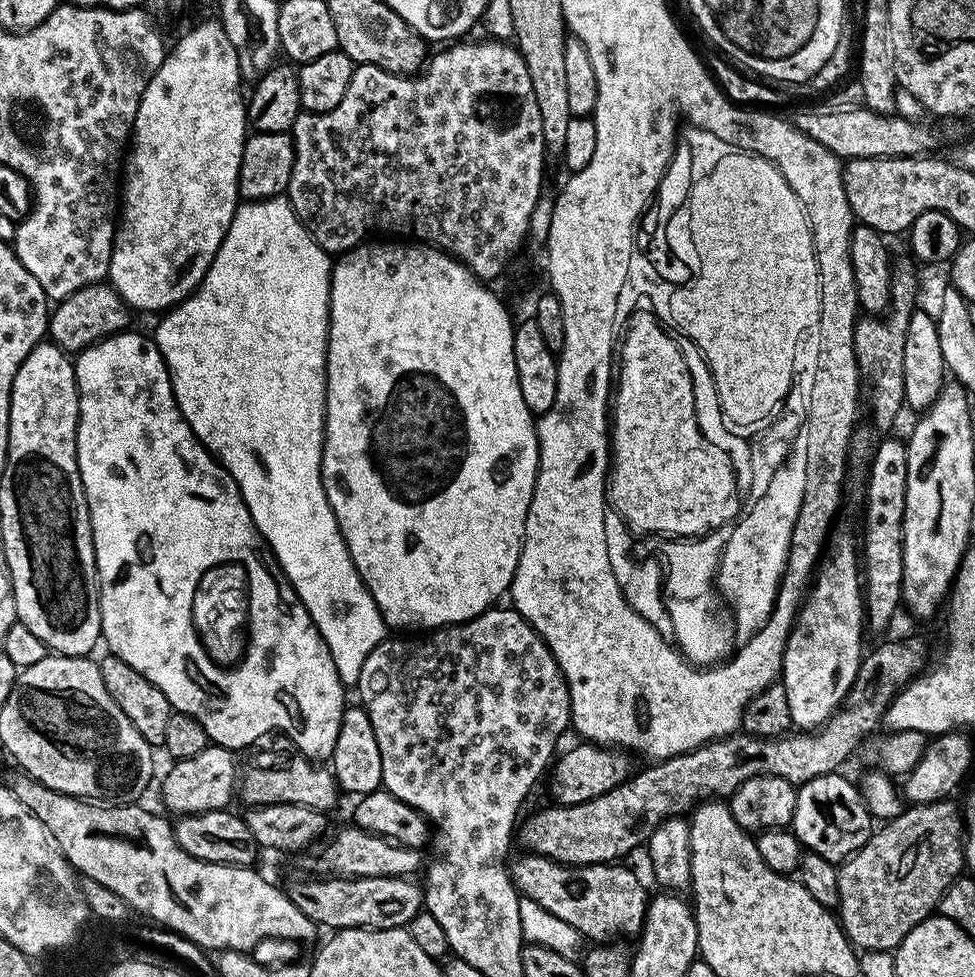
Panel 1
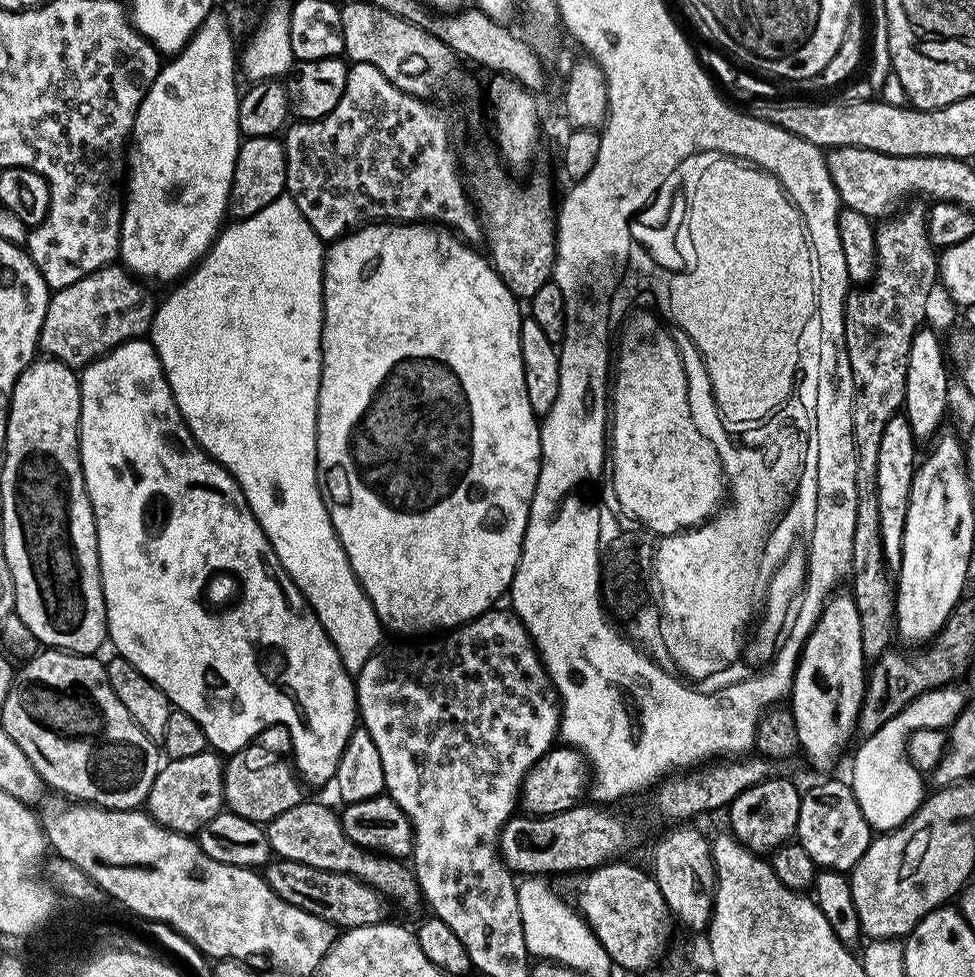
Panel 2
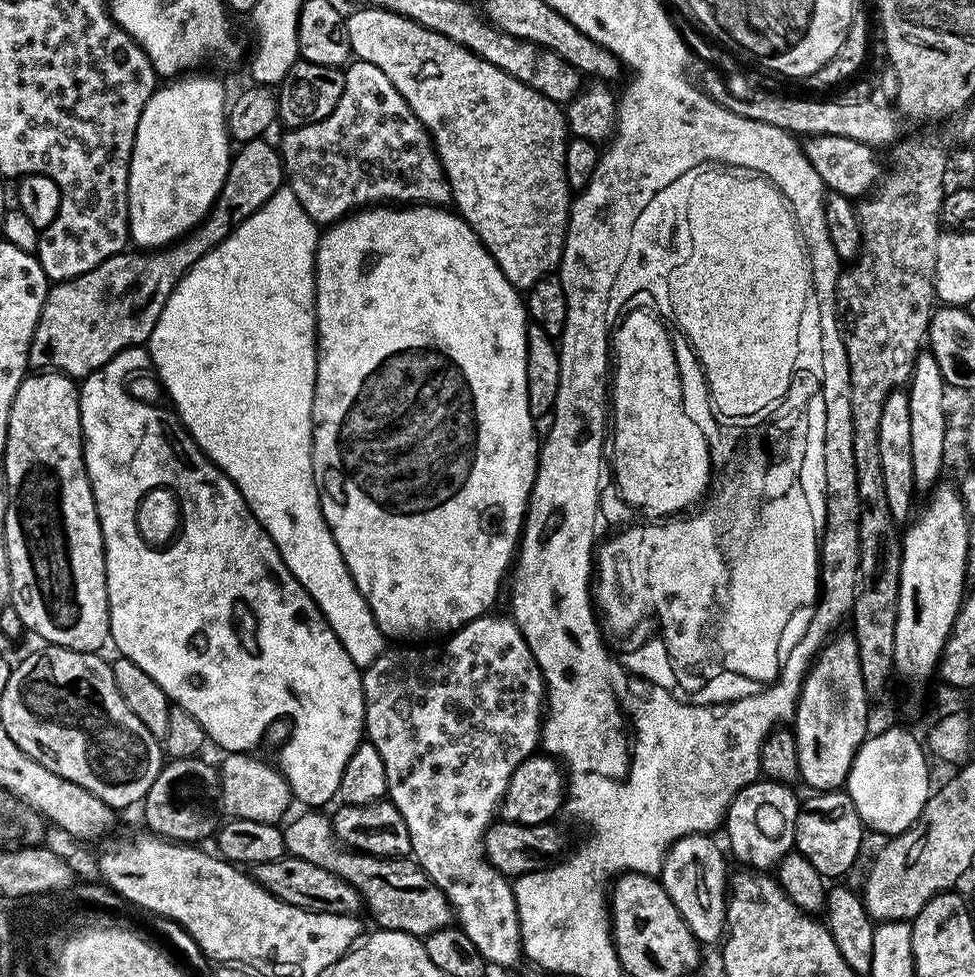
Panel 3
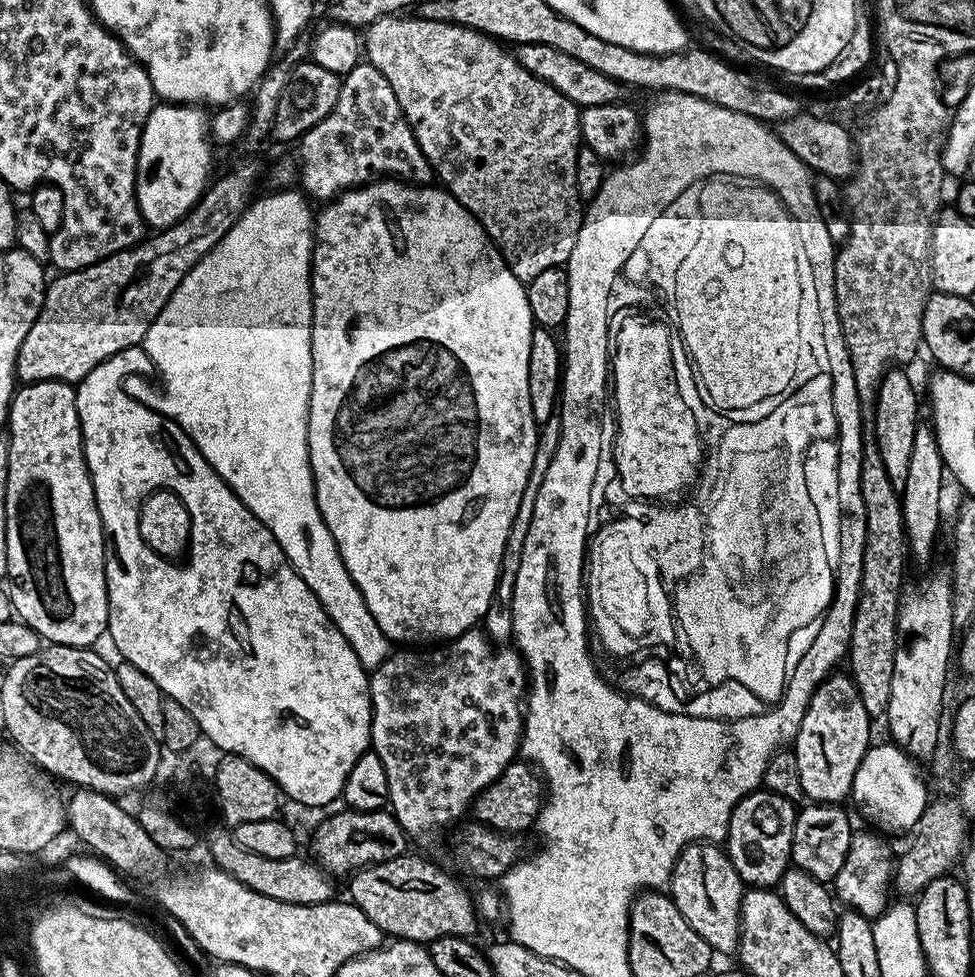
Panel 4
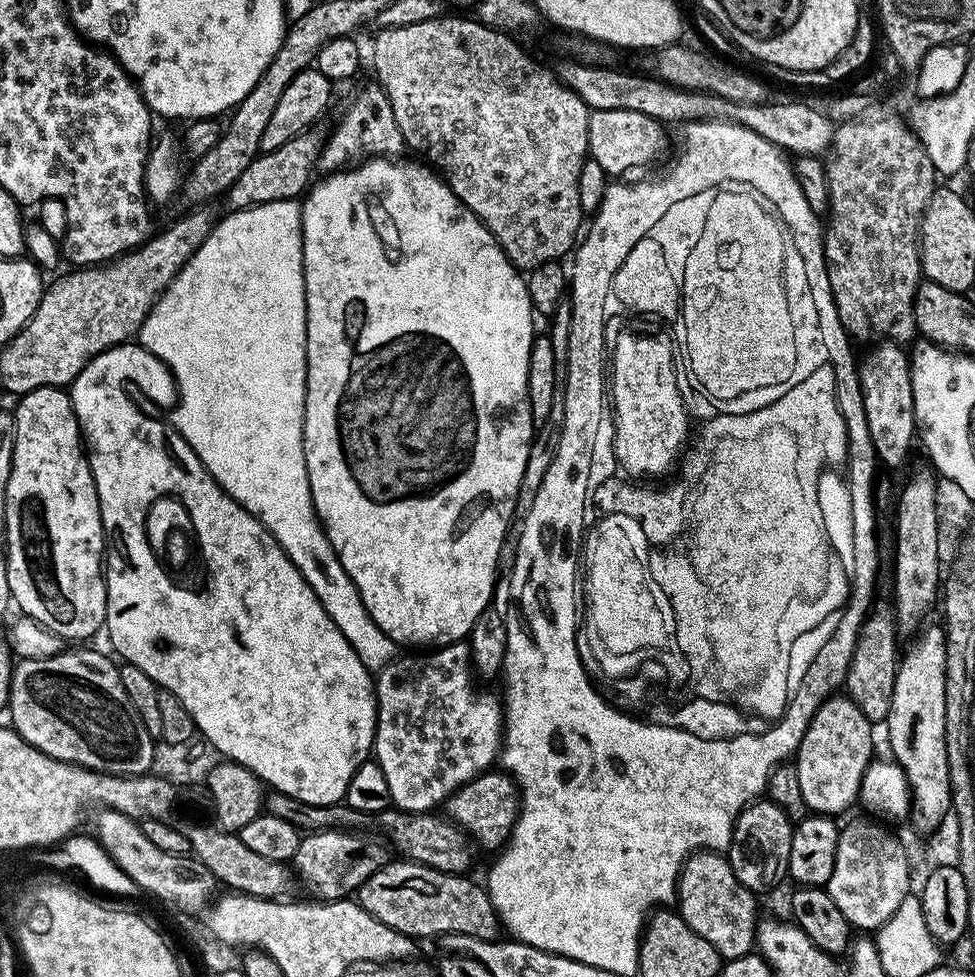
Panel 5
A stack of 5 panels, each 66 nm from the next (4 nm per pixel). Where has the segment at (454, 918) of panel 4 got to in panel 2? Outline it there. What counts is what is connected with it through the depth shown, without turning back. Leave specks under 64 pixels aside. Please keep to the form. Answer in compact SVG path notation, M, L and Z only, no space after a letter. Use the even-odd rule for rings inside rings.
M305 798L298 806L278 814L266 825L266 831L273 853L279 859L302 862L318 870L350 874L378 890L381 896L390 900L392 896L393 902L400 908L416 908L422 904L416 873L403 859L359 848L345 836L341 828L341 817L312 798Z

